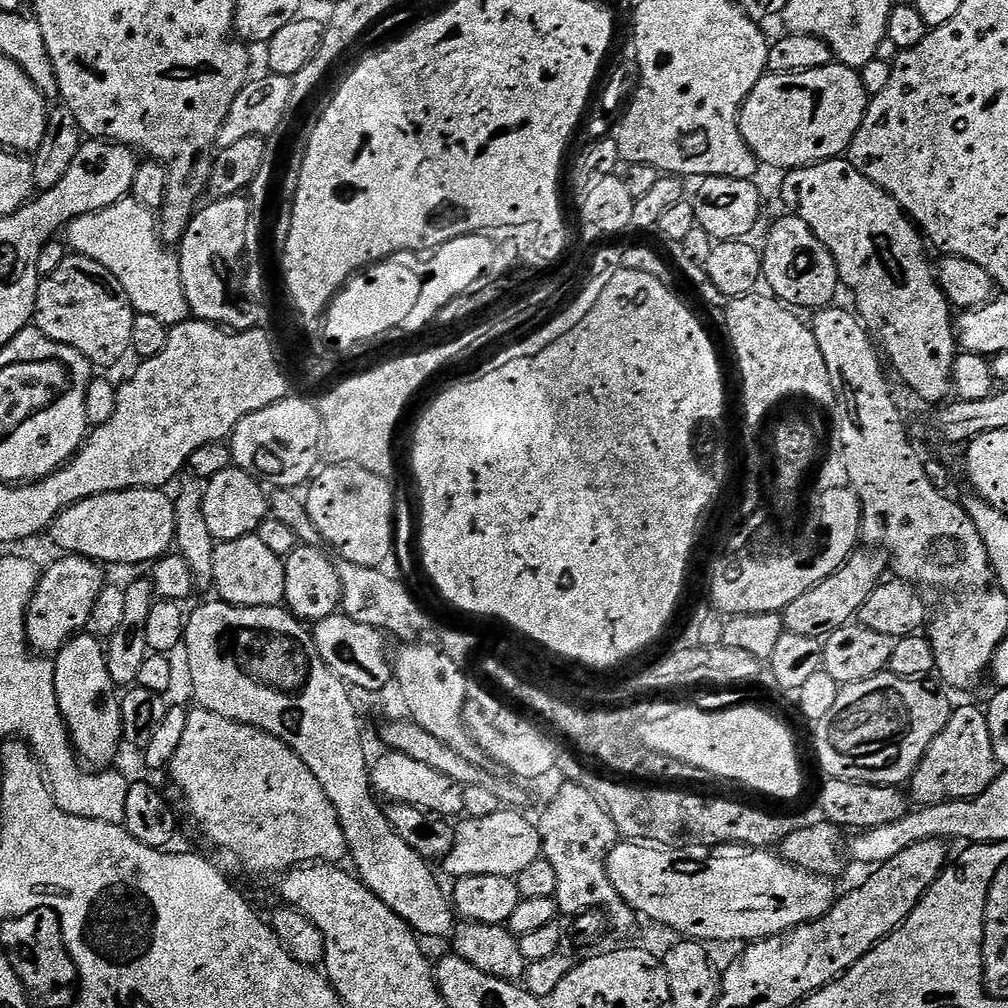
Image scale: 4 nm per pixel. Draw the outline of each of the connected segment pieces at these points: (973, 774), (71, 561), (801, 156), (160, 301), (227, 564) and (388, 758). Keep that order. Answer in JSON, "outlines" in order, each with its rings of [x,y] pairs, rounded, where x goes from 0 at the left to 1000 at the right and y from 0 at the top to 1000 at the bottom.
{"outlines":[[[[956,698],[947,703],[935,728],[923,736],[915,756],[905,767],[904,793],[910,799],[934,798],[939,794],[964,794],[988,775],[990,759],[980,712],[975,701]]],[[[63,550],[59,553],[48,564],[43,564],[42,570],[36,576],[36,587],[28,602],[28,608],[24,614],[24,624],[28,630],[28,642],[36,649],[55,649],[59,647],[70,632],[82,628],[87,623],[87,613],[93,605],[93,597],[97,589],[103,584],[105,572],[102,571],[100,561],[93,556],[87,556],[83,552]]],[[[832,62],[820,63],[812,69],[759,73],[734,106],[734,132],[755,164],[763,163],[766,167],[778,167],[777,169],[799,167],[802,163],[827,159],[840,152],[851,125],[855,125],[862,98],[861,91],[853,80],[852,70]]],[[[124,196],[105,208],[97,208],[88,214],[76,214],[67,223],[65,233],[67,233],[66,241],[69,246],[69,241],[71,241],[70,249],[72,251],[105,264],[105,268],[109,268],[109,272],[113,272],[113,276],[117,276],[121,288],[125,288],[125,292],[129,296],[131,307],[136,312],[149,312],[153,315],[157,315],[157,319],[168,323],[180,321],[182,317],[188,316],[185,288],[181,284],[181,272],[179,271],[179,256],[168,243],[160,239],[157,218],[152,207],[146,206],[144,202],[138,202],[133,197]]],[[[252,530],[235,536],[215,539],[212,546],[212,569],[210,570],[212,587],[223,599],[234,599],[237,603],[272,603],[282,599],[284,589],[284,565],[282,556],[270,549]]],[[[388,744],[380,747],[374,754],[370,753],[367,758],[367,777],[378,791],[382,790],[382,795],[391,798],[406,798],[412,802],[420,802],[426,808],[432,808],[438,812],[449,812],[448,810],[456,810],[460,805],[458,800],[458,788],[460,782],[455,778],[451,778],[446,772],[442,772],[442,768],[435,768],[435,764],[427,764],[427,760],[423,760],[423,756],[414,756],[412,752],[407,752],[398,746],[390,746]]]]}

